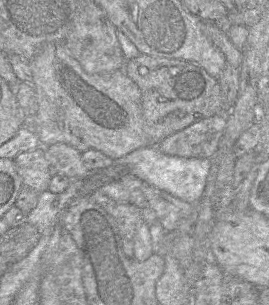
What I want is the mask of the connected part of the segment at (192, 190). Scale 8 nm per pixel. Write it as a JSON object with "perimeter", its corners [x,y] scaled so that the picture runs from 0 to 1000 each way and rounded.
{"perimeter":[[[543,475],[424,525],[428,538],[461,541],[480,567],[595,623],[732,672],[758,636],[773,577],[788,548],[784,518],[688,518],[610,505],[587,475]]]}

